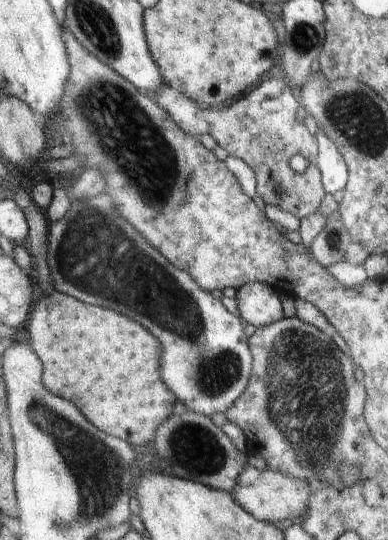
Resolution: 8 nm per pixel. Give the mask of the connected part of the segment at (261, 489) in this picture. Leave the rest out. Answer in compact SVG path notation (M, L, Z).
M245 463L237 485L233 489L233 499L259 521L285 521L285 519L292 519L300 521L305 514L305 507L307 507L307 499L309 499L309 487L305 481L277 473L271 468L265 470L258 470L249 463Z

